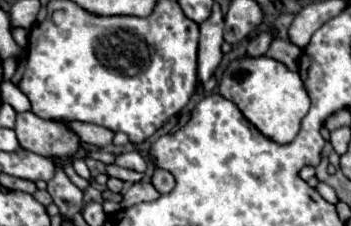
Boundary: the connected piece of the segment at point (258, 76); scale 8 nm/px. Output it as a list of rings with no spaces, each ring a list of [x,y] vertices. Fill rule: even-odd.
[[[243,55],[241,59],[231,61],[219,79],[219,93],[233,101],[239,111],[277,145],[287,145],[297,137],[301,121],[309,109],[309,97],[299,73],[289,71],[283,63],[265,55],[257,59]]]

